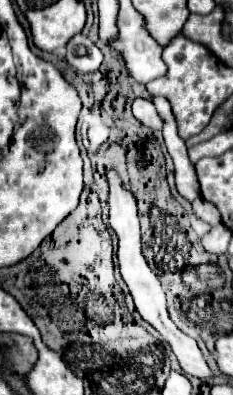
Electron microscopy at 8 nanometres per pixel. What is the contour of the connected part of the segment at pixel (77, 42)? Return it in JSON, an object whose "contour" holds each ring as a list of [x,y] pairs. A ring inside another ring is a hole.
{"contour":[[[82,33],[70,39],[68,51],[66,51],[66,61],[80,73],[92,73],[100,67],[102,63],[102,51]]]}

